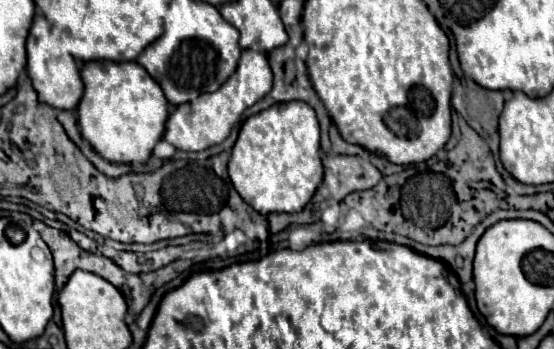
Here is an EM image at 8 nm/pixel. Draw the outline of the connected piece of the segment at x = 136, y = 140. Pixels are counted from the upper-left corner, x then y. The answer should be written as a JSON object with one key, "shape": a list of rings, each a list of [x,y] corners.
{"shape":[[[98,60],[98,62],[86,62],[82,68],[82,82],[84,82],[84,96],[76,108],[78,114],[78,126],[82,132],[82,138],[90,142],[90,146],[108,162],[116,164],[146,164],[150,160],[150,154],[156,146],[156,142],[162,138],[166,120],[170,114],[168,100],[162,92],[162,88],[140,68],[136,62],[110,62],[110,60]]]}

